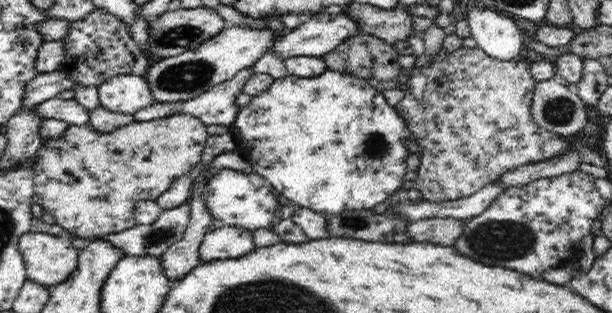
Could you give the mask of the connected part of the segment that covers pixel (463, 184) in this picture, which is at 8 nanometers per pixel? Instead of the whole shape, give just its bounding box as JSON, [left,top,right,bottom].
[394,47,574,202]

